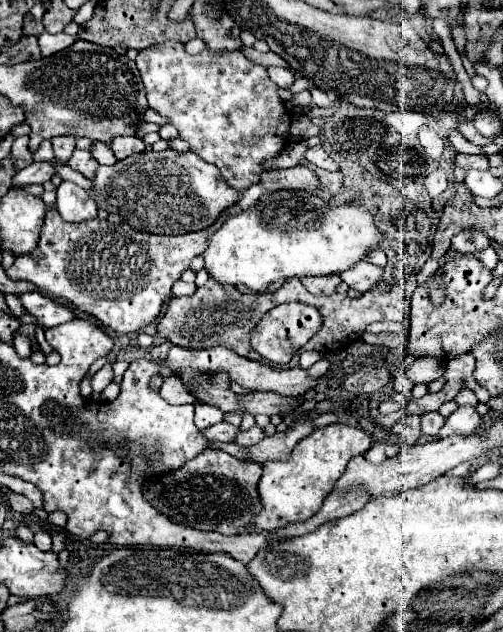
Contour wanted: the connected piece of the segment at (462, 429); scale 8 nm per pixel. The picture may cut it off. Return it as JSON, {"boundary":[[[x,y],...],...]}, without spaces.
{"boundary":[[[459,407],[439,431],[439,437],[449,435],[475,435],[483,431],[483,417],[475,411],[475,407]]]}

